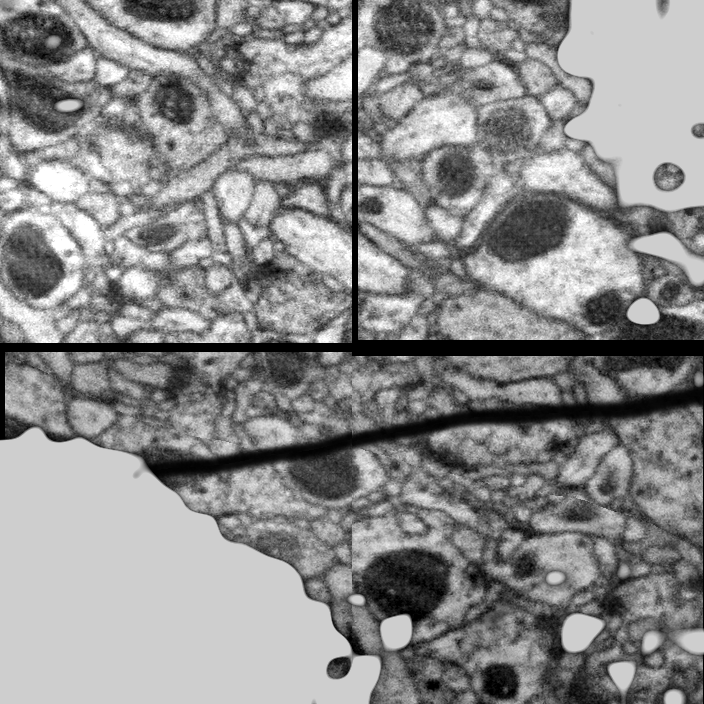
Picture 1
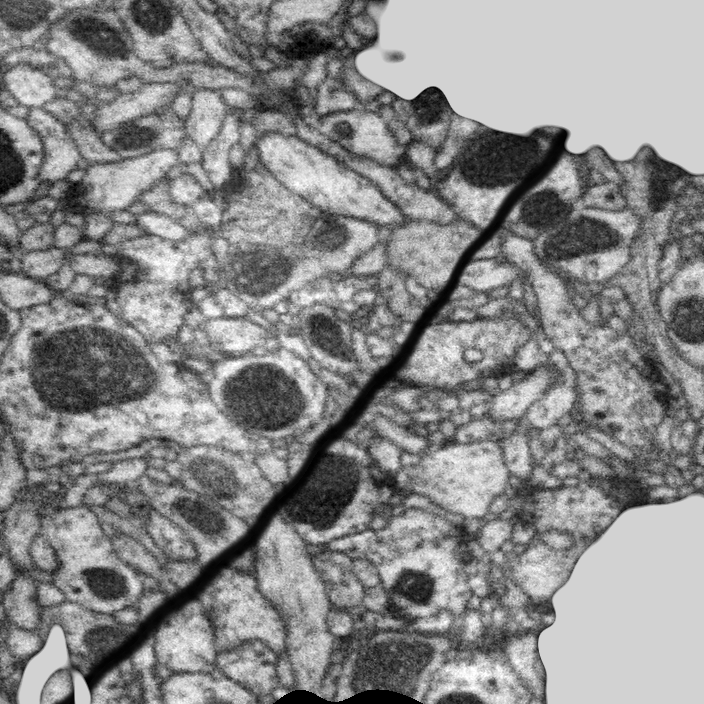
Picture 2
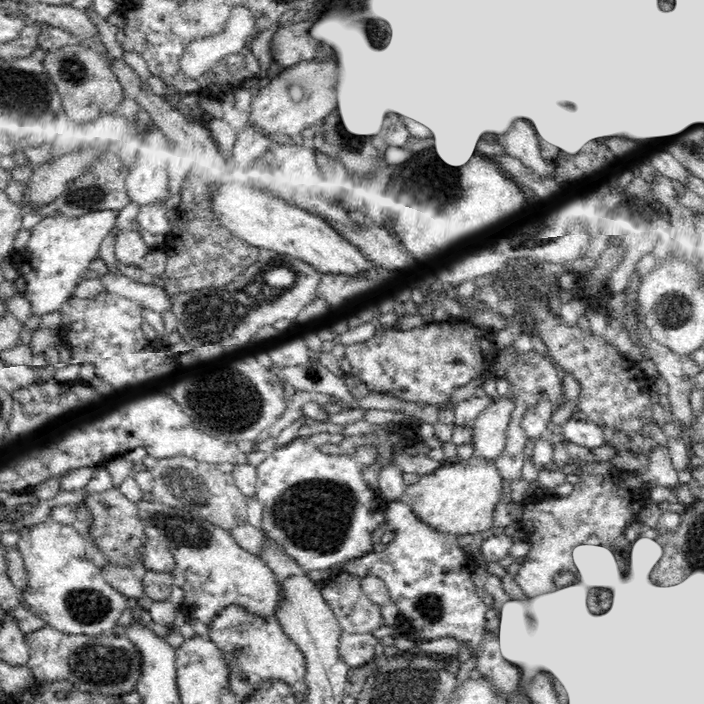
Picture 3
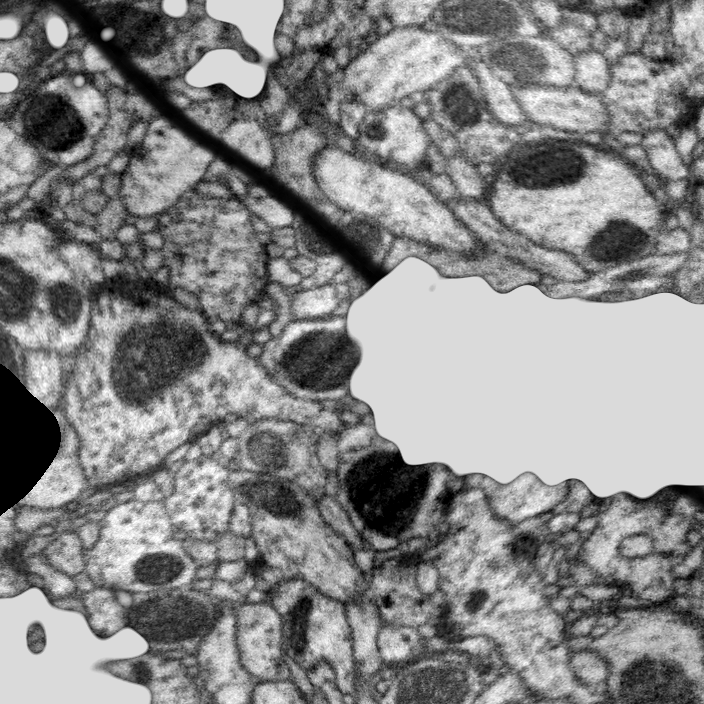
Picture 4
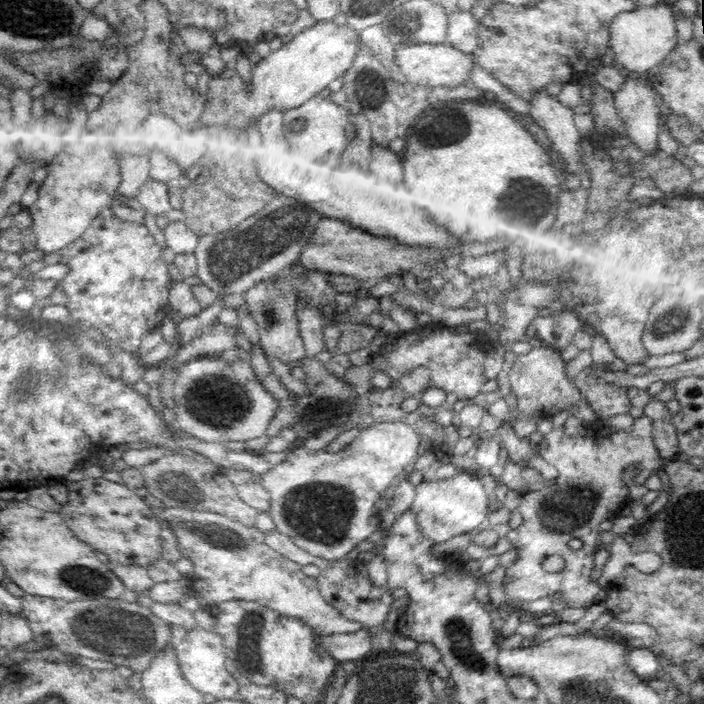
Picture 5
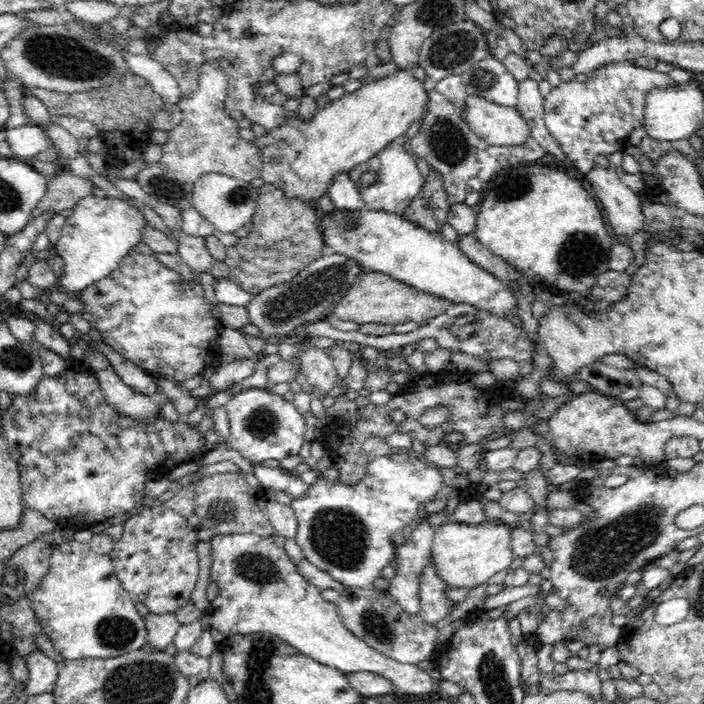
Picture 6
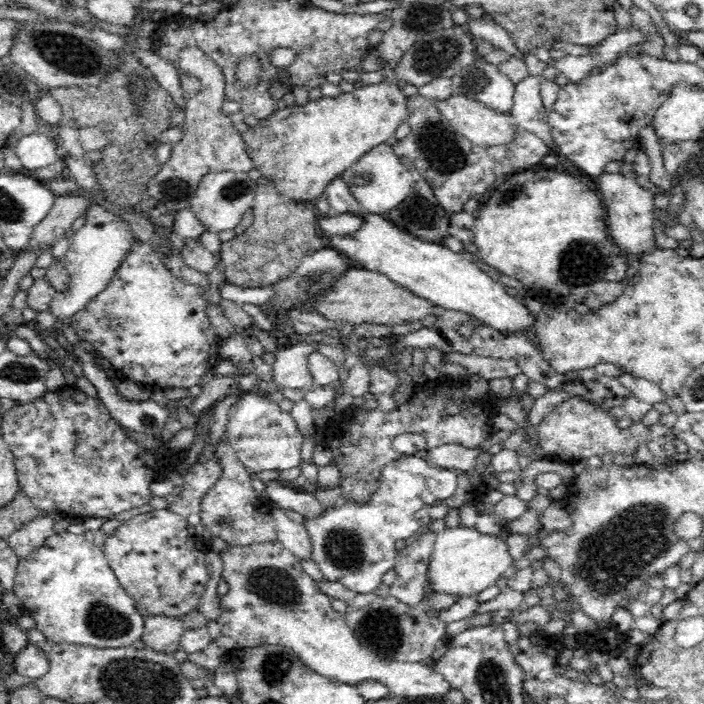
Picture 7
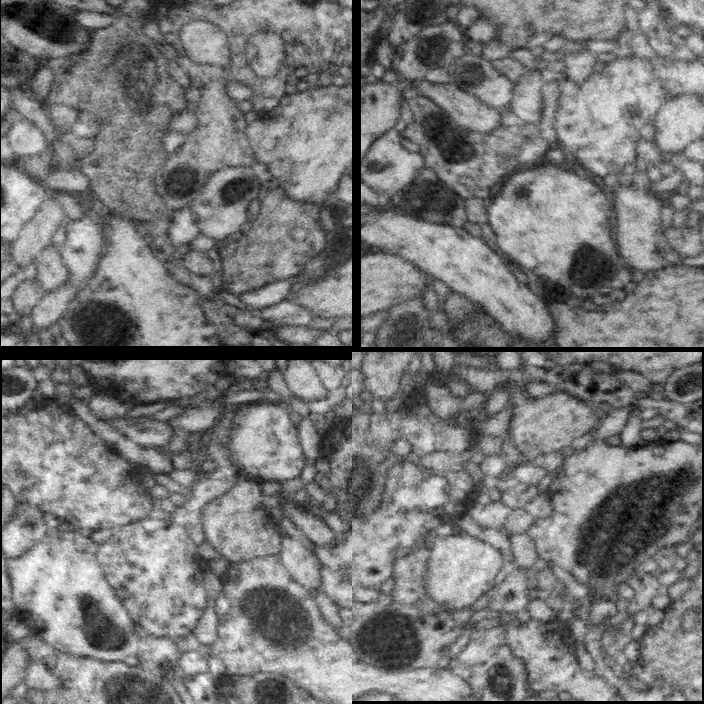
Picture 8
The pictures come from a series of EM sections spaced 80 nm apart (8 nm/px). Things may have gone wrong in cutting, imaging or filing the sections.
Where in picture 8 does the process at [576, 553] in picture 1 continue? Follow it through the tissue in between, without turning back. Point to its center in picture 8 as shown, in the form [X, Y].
[461, 568]

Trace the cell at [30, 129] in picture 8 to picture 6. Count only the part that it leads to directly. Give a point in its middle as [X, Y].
[27, 141]

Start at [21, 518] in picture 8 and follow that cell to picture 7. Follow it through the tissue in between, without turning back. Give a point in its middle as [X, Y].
[24, 542]

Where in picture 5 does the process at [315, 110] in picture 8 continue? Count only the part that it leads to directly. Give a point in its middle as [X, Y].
[308, 62]

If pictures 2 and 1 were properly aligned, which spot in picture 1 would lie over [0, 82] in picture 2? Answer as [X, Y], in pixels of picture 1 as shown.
[31, 184]

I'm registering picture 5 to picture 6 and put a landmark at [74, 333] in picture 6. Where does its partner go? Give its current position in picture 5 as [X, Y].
[32, 303]

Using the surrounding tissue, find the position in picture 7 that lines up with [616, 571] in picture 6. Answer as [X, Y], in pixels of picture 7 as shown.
[624, 584]

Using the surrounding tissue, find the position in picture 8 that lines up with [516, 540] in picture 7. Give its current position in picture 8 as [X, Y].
[513, 537]

